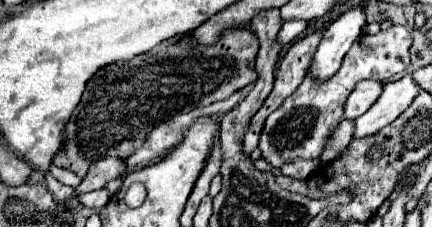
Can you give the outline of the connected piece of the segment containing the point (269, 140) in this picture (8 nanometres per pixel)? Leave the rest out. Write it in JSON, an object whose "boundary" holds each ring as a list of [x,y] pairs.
{"boundary":[[[392,26],[388,30],[380,30],[376,36],[368,34],[358,36],[348,54],[344,56],[342,68],[330,80],[316,86],[310,78],[304,78],[298,90],[292,96],[288,96],[276,112],[268,116],[260,136],[262,158],[274,168],[282,168],[286,162],[294,158],[304,158],[304,160],[320,158],[326,138],[342,120],[342,106],[350,96],[350,90],[354,90],[354,86],[364,78],[390,82],[394,76],[398,76],[402,70],[408,68],[410,46],[412,38],[404,26]]]}

